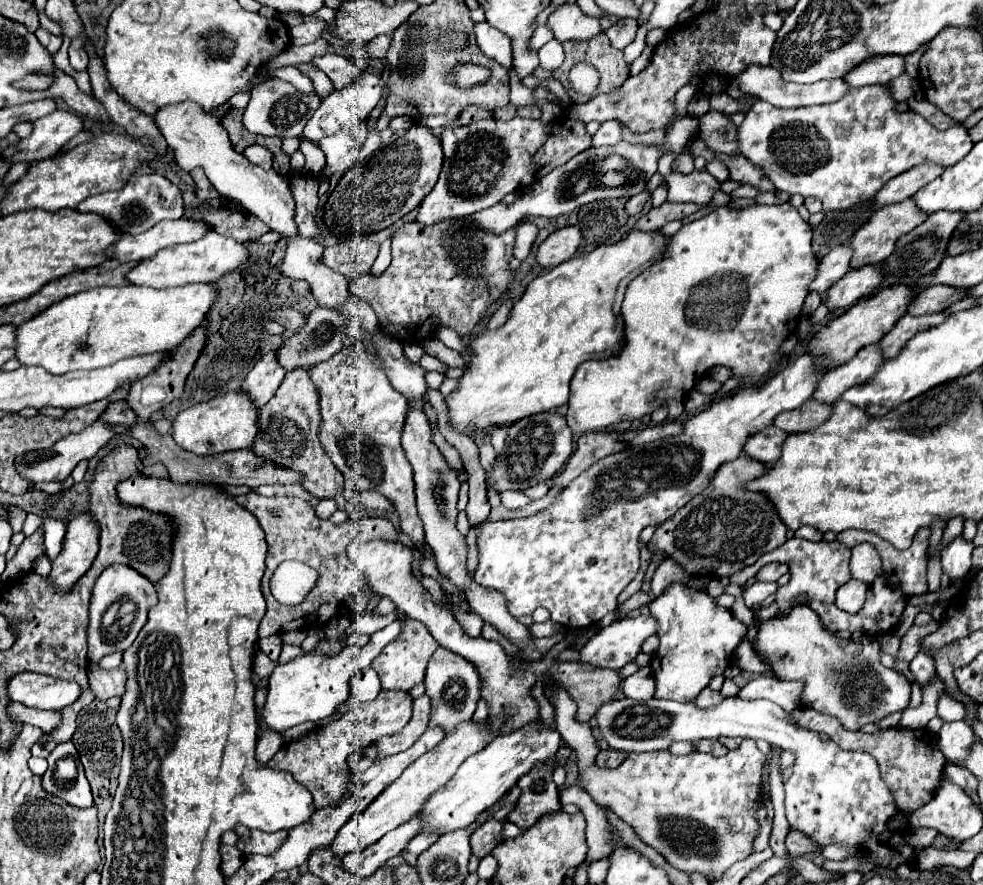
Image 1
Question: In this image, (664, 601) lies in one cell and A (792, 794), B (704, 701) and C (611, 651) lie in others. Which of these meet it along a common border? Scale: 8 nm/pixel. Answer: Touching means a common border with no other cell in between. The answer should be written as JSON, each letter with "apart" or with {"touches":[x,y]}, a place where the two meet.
{"A":{"touches":[673,699]},"B":{"touches":[700,692]},"C":{"touches":[657,621]}}

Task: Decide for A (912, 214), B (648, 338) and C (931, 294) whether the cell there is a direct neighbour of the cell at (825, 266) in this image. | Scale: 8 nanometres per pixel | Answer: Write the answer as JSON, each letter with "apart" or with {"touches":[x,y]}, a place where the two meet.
{"A":{"touches":[852,254]},"B":{"touches":[816,275]},"C":"apart"}

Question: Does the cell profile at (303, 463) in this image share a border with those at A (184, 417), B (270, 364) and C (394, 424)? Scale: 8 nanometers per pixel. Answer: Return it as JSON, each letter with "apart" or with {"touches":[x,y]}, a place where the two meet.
{"A":{"touches":[259,428]},"B":{"touches":[275,391]},"C":{"touches":[320,428]}}

